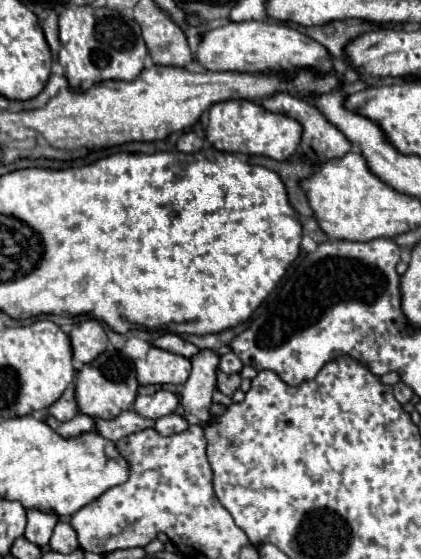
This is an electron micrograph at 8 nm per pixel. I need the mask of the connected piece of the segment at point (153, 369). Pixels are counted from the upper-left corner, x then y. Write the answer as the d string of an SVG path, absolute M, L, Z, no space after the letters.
M151 348L143 360L135 360L139 384L173 384L181 386L191 374L191 362L185 356Z

